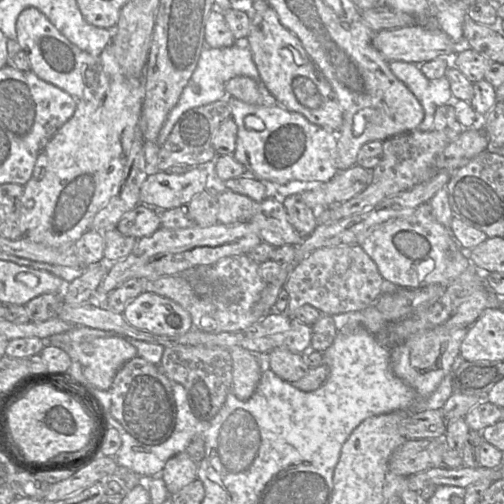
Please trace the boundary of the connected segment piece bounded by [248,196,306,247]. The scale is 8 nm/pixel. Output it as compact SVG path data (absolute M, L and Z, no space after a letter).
M268 196L256 203L255 212L248 221L254 225L260 238L273 247L299 244L303 238L288 221L284 205Z

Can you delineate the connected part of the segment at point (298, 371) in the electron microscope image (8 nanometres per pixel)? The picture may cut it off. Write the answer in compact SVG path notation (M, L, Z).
M273 349L268 352L268 367L281 379L293 383L303 378L309 371L302 354L287 349Z

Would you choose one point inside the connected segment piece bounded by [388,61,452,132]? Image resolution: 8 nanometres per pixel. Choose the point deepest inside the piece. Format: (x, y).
(431, 93)

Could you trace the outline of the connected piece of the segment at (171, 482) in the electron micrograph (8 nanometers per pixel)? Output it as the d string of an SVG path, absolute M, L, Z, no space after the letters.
M186 453L171 457L161 471L161 477L171 496L198 479L198 463Z

